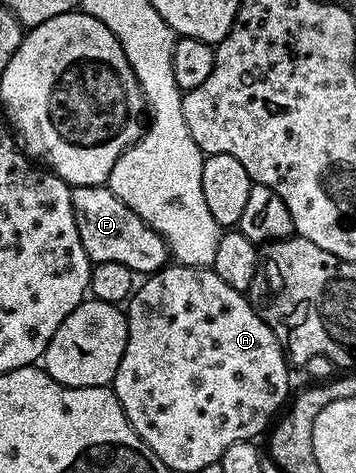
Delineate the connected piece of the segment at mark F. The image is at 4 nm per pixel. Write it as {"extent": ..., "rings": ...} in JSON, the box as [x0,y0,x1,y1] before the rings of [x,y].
{"extent":[71,186,170,274],"rings":[[[95,186],[74,187],[71,194],[71,206],[75,214],[75,226],[79,230],[79,242],[83,242],[83,250],[89,255],[93,264],[99,262],[123,262],[134,274],[152,274],[166,267],[170,259],[165,239],[131,206],[127,206],[108,188]]]}

